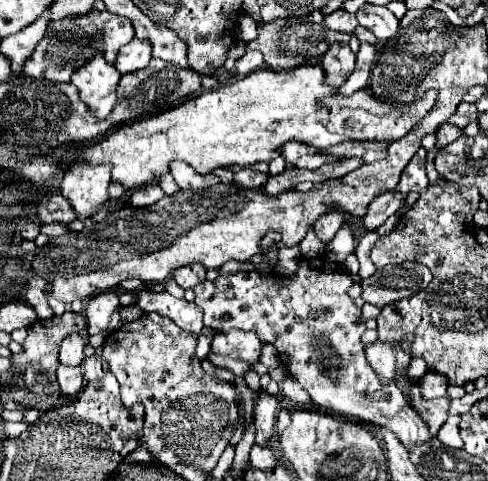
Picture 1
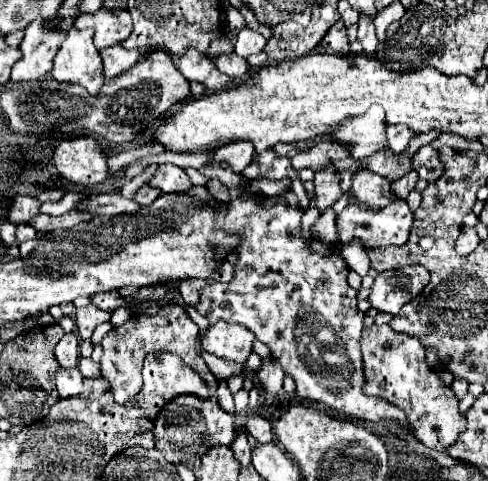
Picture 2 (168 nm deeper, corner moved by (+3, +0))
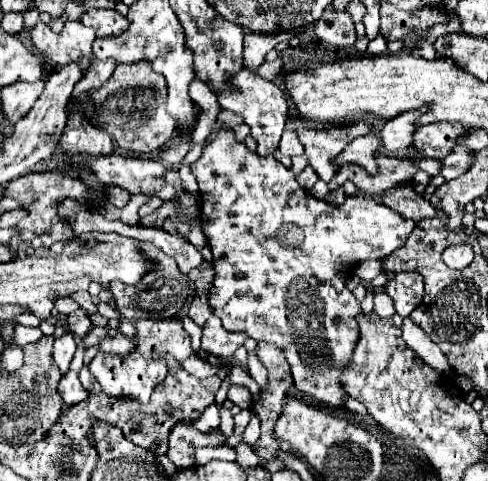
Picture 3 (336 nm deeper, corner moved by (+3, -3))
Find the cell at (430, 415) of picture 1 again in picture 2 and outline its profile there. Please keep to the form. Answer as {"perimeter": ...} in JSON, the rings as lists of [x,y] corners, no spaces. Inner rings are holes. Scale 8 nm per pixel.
{"perimeter":[[[375,324],[362,331],[362,370],[366,376],[364,394],[384,398],[406,412],[410,434],[424,446],[446,452],[452,442],[466,430],[464,414],[458,410],[458,398],[452,388],[444,386],[438,374],[428,366],[424,346],[408,336],[394,332],[388,324]]]}

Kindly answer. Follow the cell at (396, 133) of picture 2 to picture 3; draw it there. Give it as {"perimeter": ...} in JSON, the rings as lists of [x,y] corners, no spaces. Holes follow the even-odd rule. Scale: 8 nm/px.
{"perimeter":[[[432,123],[418,127],[412,133],[412,147],[424,155],[424,157],[444,157],[448,149],[456,147],[458,137],[464,135],[464,129],[460,125],[448,125],[448,123]]]}

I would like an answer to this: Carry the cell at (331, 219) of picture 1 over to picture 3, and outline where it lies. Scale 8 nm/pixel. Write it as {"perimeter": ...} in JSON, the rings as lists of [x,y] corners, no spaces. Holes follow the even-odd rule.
{"perimeter":[[[304,125],[296,127],[298,139],[306,149],[306,155],[310,159],[312,169],[316,171],[316,175],[330,183],[330,179],[338,173],[338,167],[332,163],[342,151],[344,147],[354,141],[360,135],[370,133],[372,125],[350,125],[348,129],[328,129],[328,131],[318,131],[318,129],[308,129]]]}

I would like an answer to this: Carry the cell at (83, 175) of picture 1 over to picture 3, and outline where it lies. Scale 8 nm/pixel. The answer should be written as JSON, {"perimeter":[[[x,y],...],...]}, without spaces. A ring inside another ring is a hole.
{"perimeter":[[[76,109],[64,127],[62,139],[60,139],[60,151],[68,157],[86,155],[86,157],[106,157],[112,155],[114,145],[112,137],[104,133],[104,129],[92,125],[84,111]]]}

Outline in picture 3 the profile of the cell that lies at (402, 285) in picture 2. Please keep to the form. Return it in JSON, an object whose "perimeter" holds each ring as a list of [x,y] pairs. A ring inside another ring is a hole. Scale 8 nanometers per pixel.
{"perimeter":[[[398,273],[386,283],[384,293],[394,301],[396,313],[408,317],[422,301],[424,279],[420,273]]]}

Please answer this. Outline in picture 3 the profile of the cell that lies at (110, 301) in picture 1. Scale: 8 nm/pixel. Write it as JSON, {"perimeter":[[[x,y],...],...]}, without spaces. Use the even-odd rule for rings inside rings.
{"perimeter":[[[82,309],[70,313],[70,315],[68,315],[68,329],[70,329],[70,333],[76,335],[76,337],[86,337],[88,331],[92,329],[92,323],[90,323],[90,319],[88,319],[88,313],[82,311]]]}

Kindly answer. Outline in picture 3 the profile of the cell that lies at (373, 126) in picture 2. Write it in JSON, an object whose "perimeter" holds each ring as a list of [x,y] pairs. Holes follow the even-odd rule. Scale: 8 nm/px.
{"perimeter":[[[402,113],[402,115],[390,119],[380,129],[382,147],[390,153],[400,153],[406,147],[410,147],[410,135],[412,135],[412,129],[416,129],[416,125],[414,125],[416,117],[420,117],[420,113]]]}

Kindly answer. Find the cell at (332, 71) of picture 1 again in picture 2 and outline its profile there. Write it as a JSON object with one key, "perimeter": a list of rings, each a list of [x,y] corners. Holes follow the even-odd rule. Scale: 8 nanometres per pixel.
{"perimeter":[[[338,20],[324,36],[324,42],[328,44],[330,52],[334,54],[348,54],[350,52],[350,42],[346,36],[346,26],[342,20]]]}

